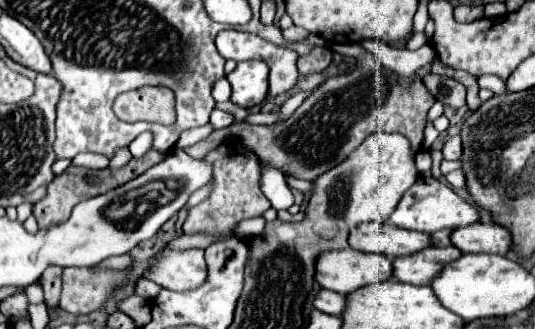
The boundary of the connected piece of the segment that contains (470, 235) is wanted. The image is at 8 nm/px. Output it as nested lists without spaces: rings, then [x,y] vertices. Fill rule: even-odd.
[[[476,223],[470,227],[454,229],[450,239],[462,253],[506,255],[512,249],[510,231],[498,223]]]

